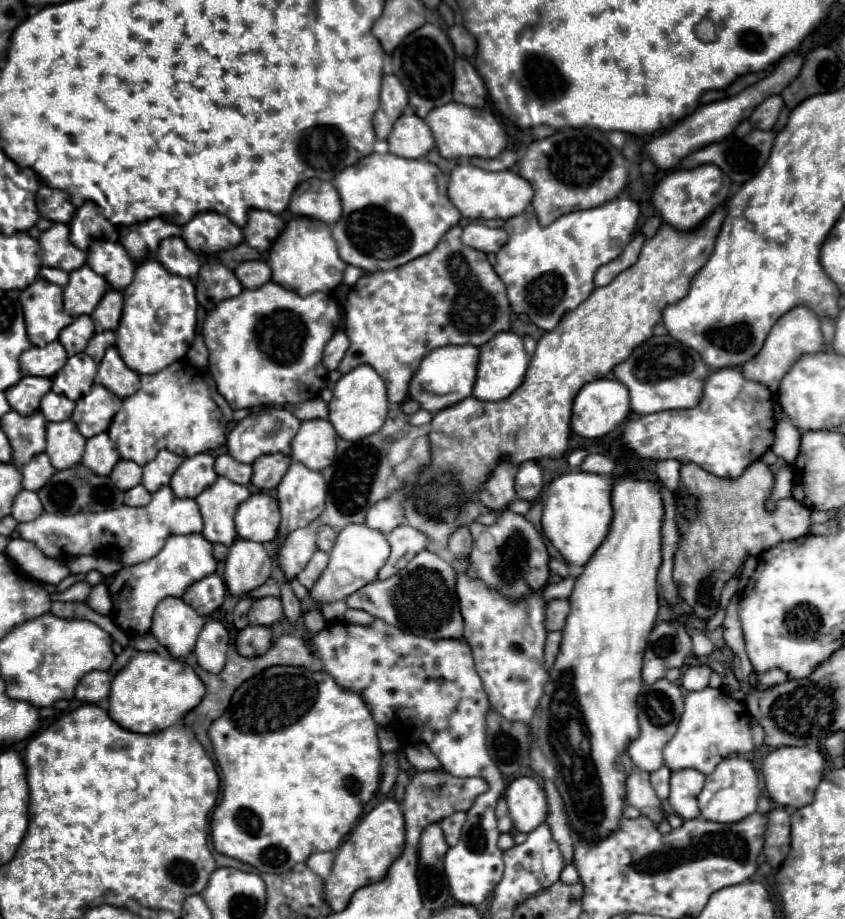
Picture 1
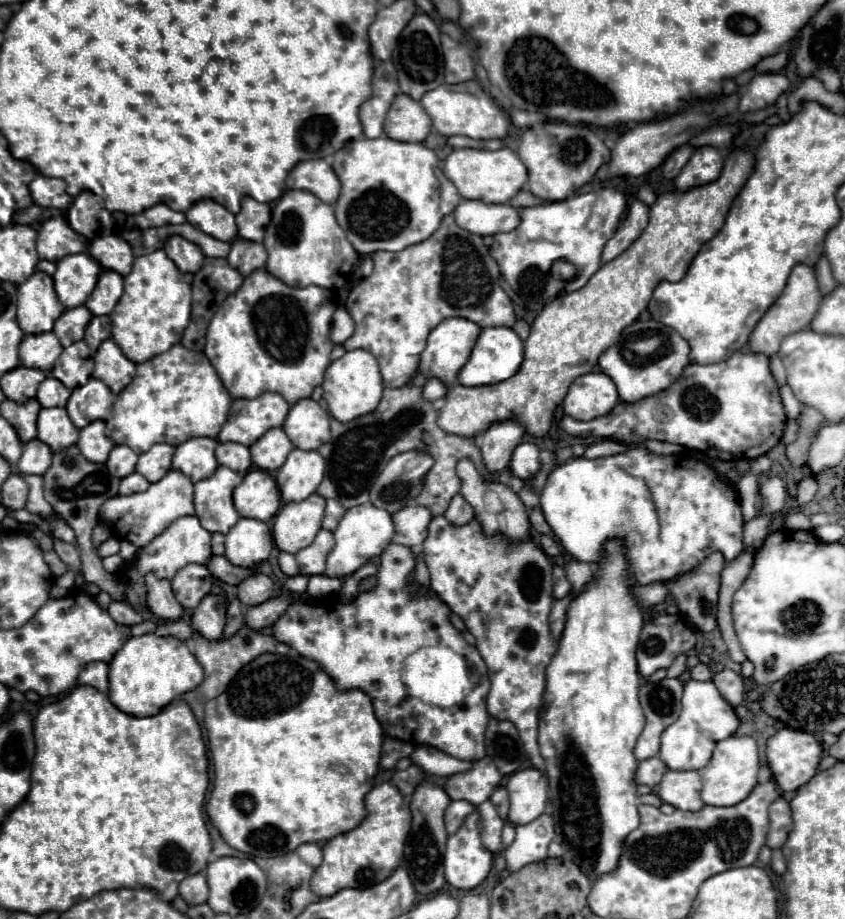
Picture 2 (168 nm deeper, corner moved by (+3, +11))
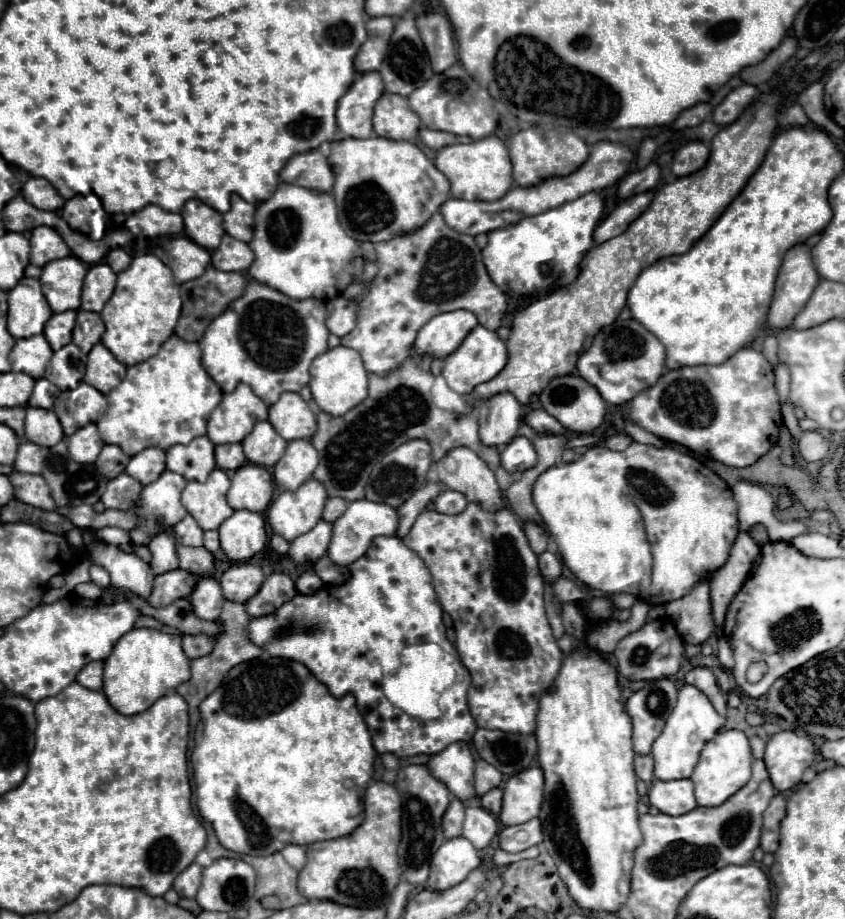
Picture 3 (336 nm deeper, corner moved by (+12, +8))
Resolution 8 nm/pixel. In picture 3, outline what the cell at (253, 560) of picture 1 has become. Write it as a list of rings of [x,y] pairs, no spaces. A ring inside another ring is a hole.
[[[236,510],[222,526],[220,532],[220,548],[232,560],[250,560],[254,554],[264,550],[268,542],[264,516],[248,510]]]

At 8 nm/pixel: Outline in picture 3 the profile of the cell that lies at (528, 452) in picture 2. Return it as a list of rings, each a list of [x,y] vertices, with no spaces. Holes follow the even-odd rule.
[[[516,436],[502,448],[500,458],[502,458],[502,468],[510,474],[516,474],[530,470],[536,464],[536,450],[528,438]]]

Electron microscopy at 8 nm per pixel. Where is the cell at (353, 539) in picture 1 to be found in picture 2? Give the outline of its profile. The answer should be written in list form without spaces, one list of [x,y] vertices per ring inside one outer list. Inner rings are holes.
[[[363,503],[359,507],[347,509],[339,527],[333,531],[333,535],[335,535],[335,547],[331,549],[331,553],[327,557],[325,575],[329,575],[329,577],[349,577],[359,567],[363,567],[369,559],[379,557],[383,553],[383,549],[391,543],[391,539],[395,535],[395,527],[393,527],[393,519],[391,519],[389,511],[379,509],[371,503]]]

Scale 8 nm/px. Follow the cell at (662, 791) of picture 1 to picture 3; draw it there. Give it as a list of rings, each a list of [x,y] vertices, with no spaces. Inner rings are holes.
[[[636,756],[636,776],[650,784],[654,780],[654,762],[652,756]]]

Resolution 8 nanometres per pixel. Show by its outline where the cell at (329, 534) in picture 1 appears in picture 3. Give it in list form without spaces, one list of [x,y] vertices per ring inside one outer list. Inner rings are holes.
[[[328,498],[326,506],[324,506],[324,512],[322,512],[322,520],[332,524],[346,510],[346,506],[348,506],[348,502],[342,500],[342,498]]]

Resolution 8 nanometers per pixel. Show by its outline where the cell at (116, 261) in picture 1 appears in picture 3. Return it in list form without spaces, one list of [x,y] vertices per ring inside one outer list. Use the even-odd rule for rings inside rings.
[[[114,248],[106,254],[104,262],[118,274],[118,272],[126,270],[126,266],[132,262],[132,252],[126,250],[126,248]]]

